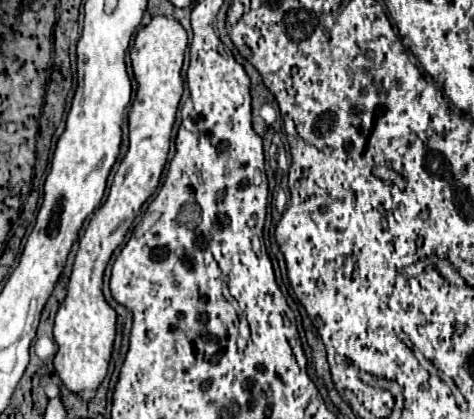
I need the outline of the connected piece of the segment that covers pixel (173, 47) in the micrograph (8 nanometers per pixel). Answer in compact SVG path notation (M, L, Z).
M154 16L150 24L136 34L134 40L130 60L138 90L128 114L128 152L114 174L106 202L94 212L90 224L84 230L74 260L68 294L58 308L54 322L54 340L58 344L54 368L64 386L72 392L94 392L108 372L116 332L116 312L104 300L102 276L112 252L122 244L142 204L154 194L160 182L160 174L168 158L170 132L174 126L178 102L184 92L180 68L186 46L186 30L178 20L168 16Z

